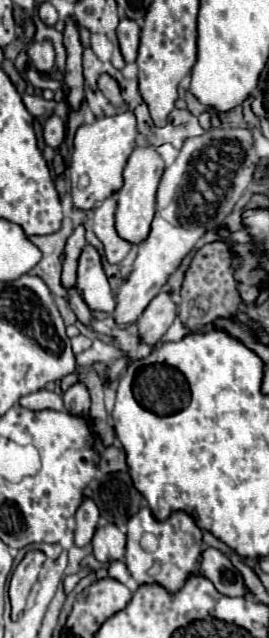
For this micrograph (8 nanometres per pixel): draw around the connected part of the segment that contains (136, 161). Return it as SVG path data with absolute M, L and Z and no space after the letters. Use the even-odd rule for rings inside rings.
M137 146L123 170L123 188L117 192L117 212L115 212L115 228L117 234L133 244L139 244L149 234L149 224L155 214L155 192L159 178L163 174L165 162L153 146Z

